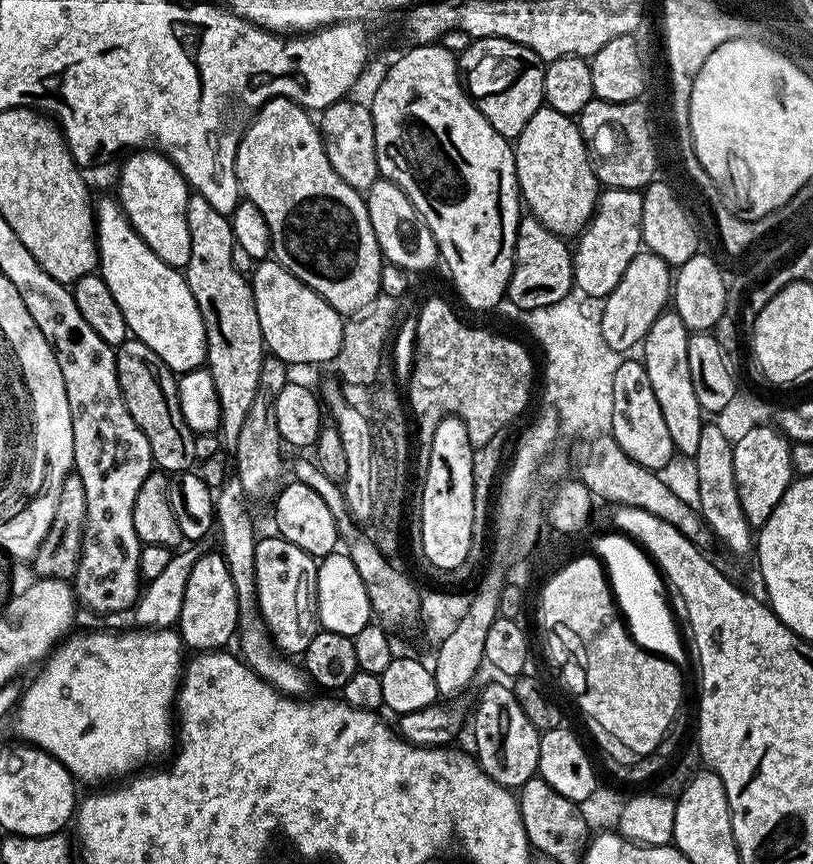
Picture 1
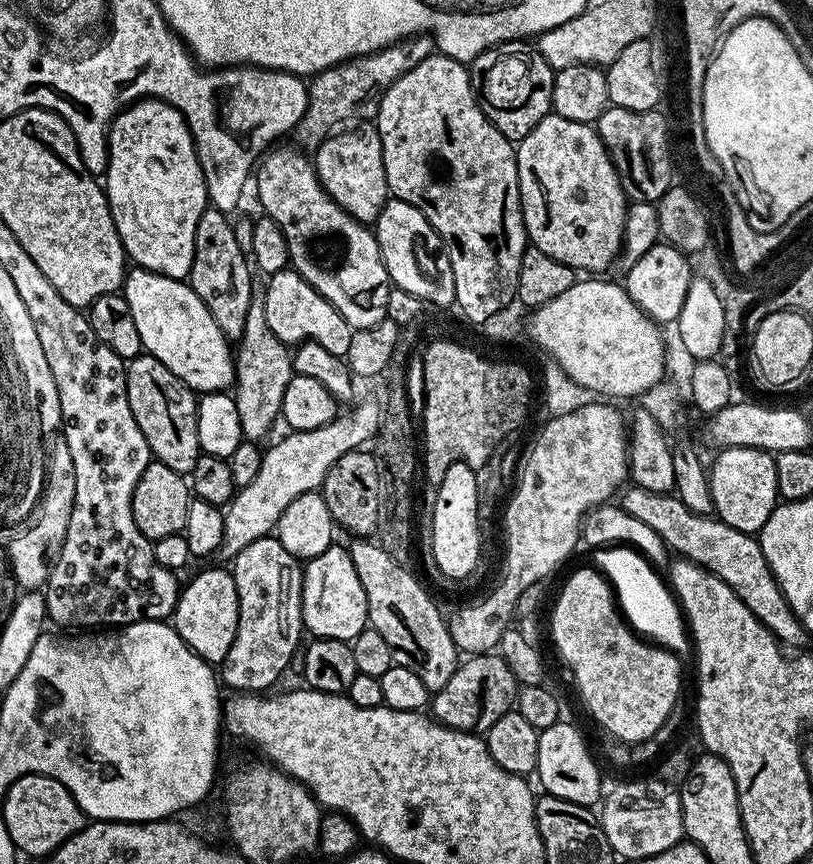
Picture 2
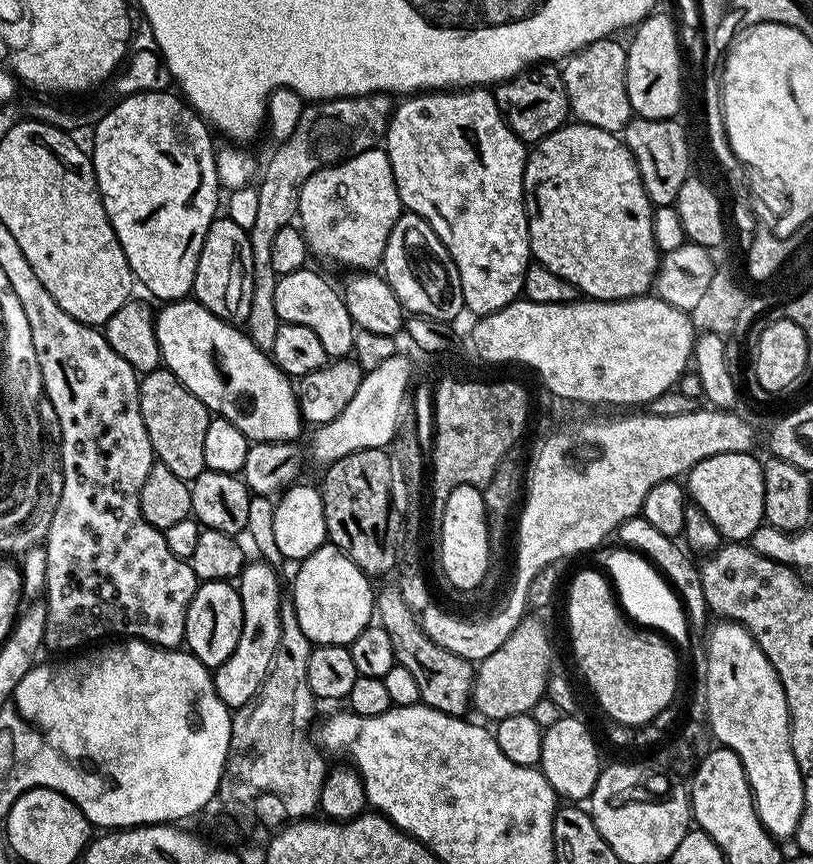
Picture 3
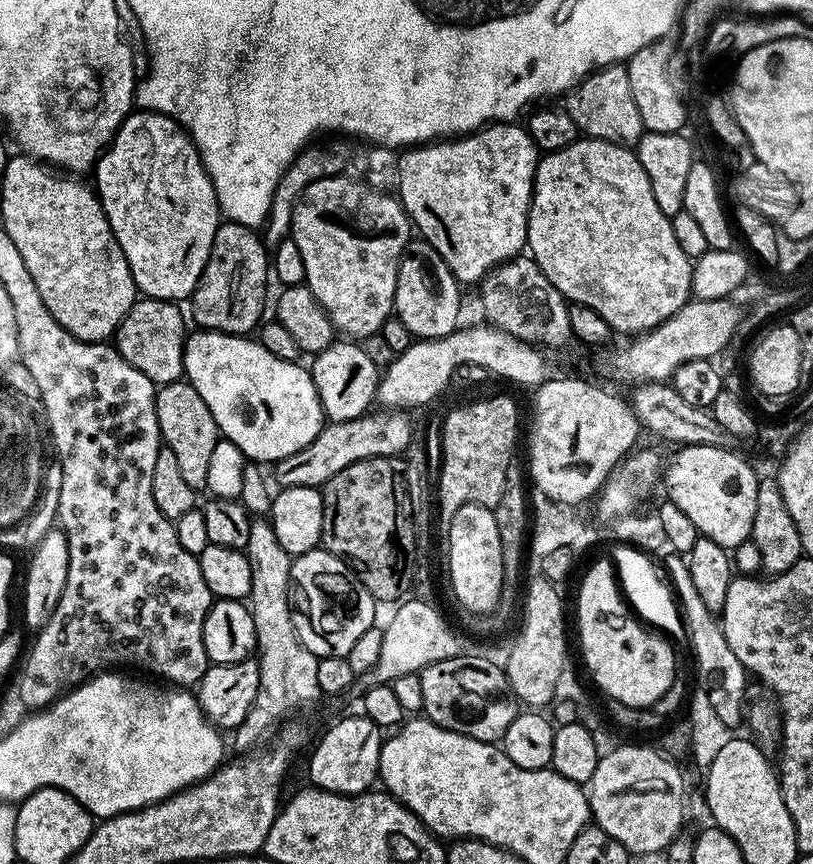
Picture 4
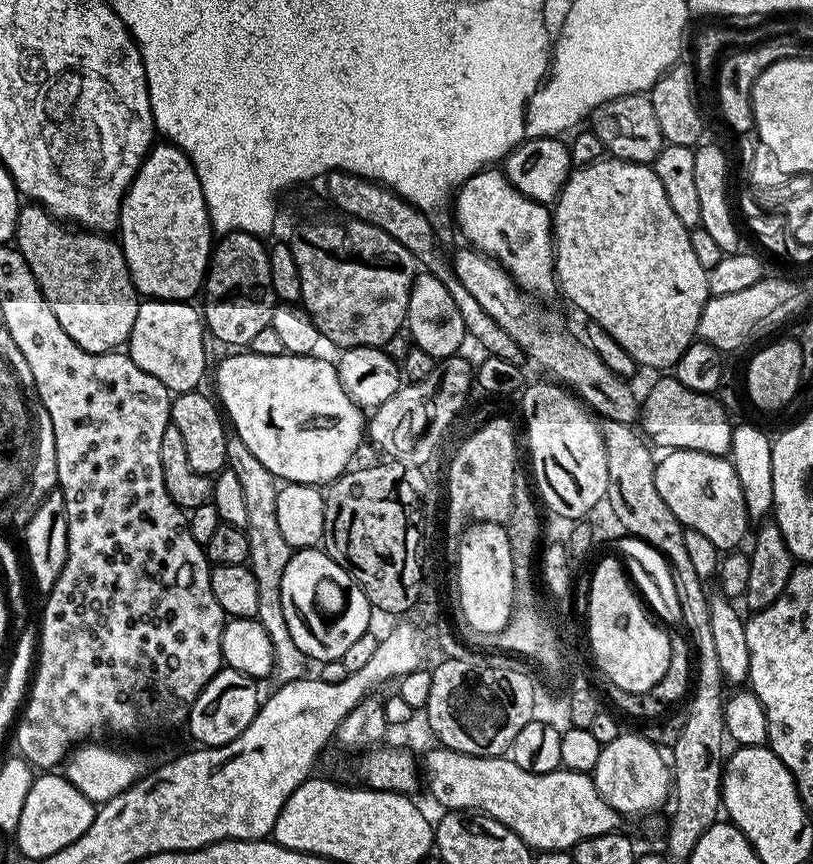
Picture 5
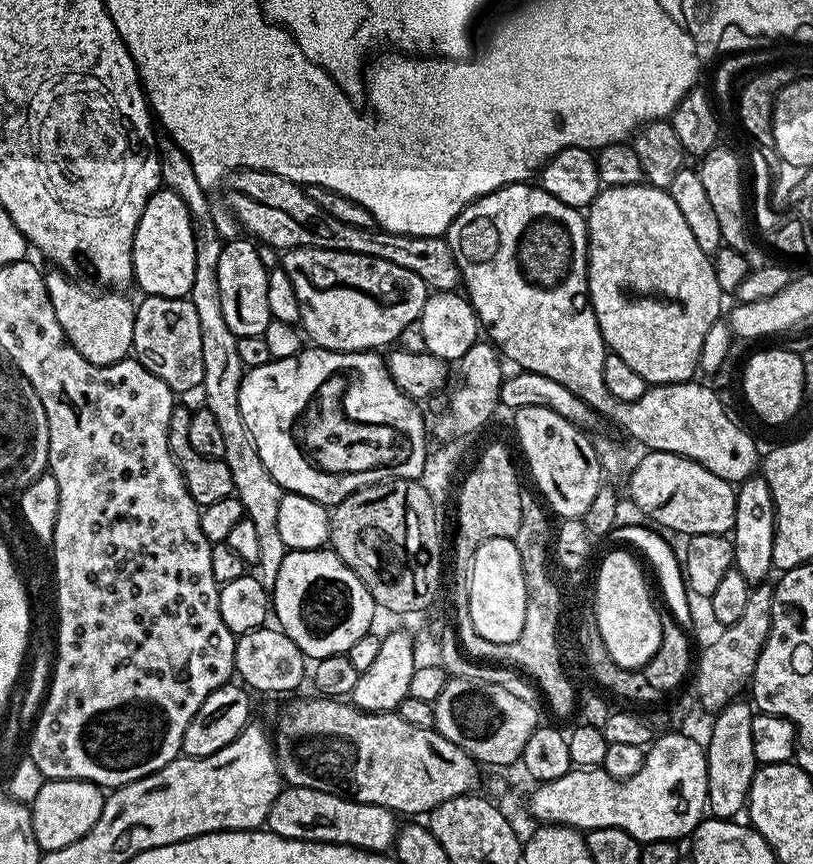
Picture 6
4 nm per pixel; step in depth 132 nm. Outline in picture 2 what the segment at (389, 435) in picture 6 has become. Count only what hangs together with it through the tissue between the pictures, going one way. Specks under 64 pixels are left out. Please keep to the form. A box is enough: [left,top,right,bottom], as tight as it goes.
[122,266,224,394]

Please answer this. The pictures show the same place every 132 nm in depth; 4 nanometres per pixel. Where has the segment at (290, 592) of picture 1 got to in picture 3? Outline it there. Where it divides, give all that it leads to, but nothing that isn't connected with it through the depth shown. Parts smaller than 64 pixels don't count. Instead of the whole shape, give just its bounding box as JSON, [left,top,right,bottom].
[212,562,282,710]

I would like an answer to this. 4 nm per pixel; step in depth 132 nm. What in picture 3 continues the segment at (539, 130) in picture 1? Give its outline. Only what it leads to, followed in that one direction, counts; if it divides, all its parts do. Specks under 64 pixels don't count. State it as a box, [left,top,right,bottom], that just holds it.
[524,122,662,300]

